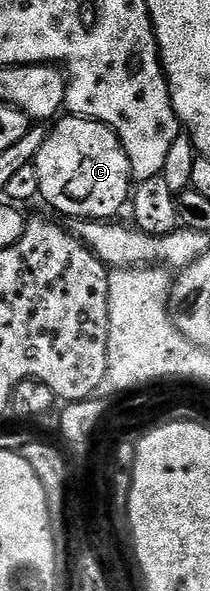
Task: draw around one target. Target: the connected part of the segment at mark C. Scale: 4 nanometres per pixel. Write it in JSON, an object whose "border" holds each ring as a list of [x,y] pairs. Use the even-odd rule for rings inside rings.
{"border":[[[76,115],[57,118],[34,162],[38,169],[40,199],[68,215],[69,220],[115,220],[123,207],[125,210],[134,190],[130,161],[120,138],[105,123],[93,119],[79,119]]]}

